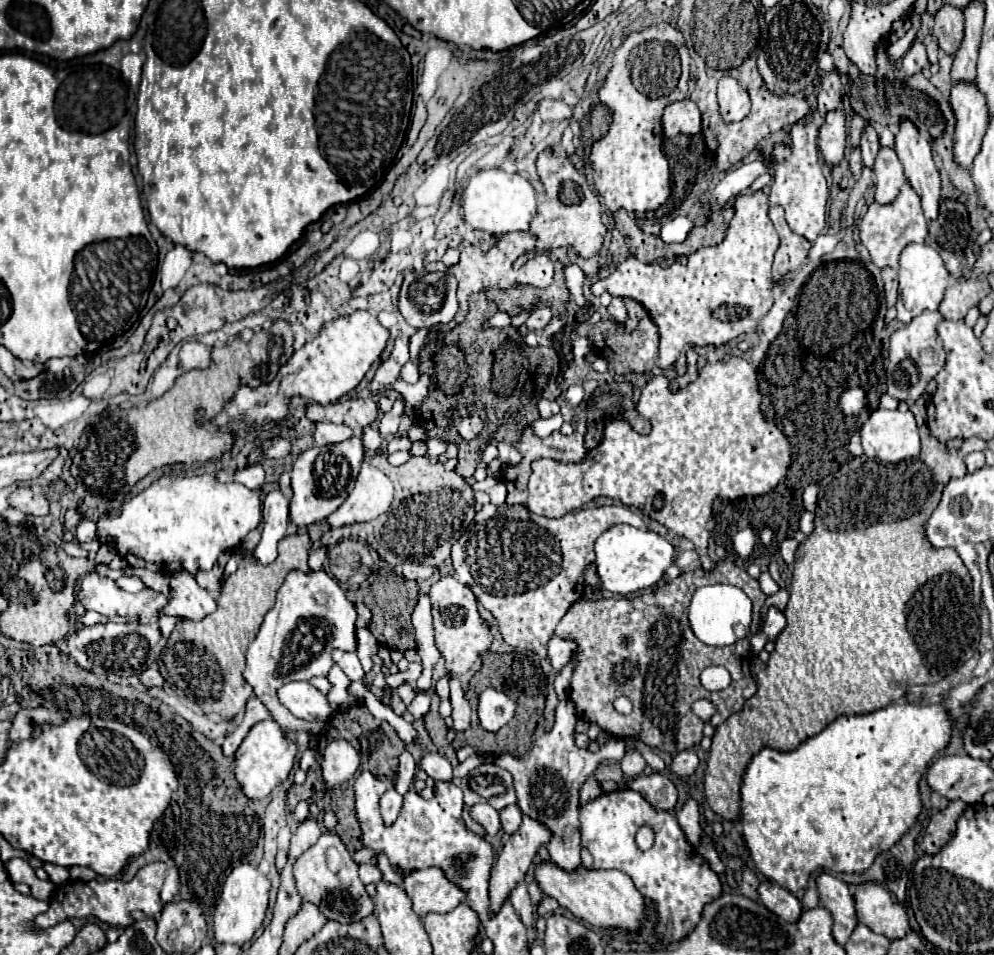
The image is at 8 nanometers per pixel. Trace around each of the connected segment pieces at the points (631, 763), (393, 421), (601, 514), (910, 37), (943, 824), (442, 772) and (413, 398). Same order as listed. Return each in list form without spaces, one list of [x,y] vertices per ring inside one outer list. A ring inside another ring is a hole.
[[[629,750],[619,764],[621,764],[621,770],[623,770],[627,780],[639,776],[643,772],[643,768],[645,768],[645,760],[643,760],[643,756],[637,750]]]
[[[395,400],[391,412],[383,414],[383,418],[377,422],[379,424],[379,432],[383,436],[393,436],[397,432],[397,428],[399,428],[401,416],[403,416],[403,400]]]
[[[503,504],[483,506],[473,524],[463,532],[463,536],[453,544],[451,558],[455,576],[461,584],[469,586],[477,600],[495,616],[499,632],[503,640],[515,648],[533,650],[541,658],[545,658],[545,644],[553,636],[555,626],[561,622],[565,612],[573,606],[573,602],[581,600],[585,578],[585,568],[595,560],[595,540],[615,524],[629,524],[635,528],[643,526],[643,520],[631,512],[627,506],[601,506],[601,508],[585,508],[565,514],[559,520],[551,520],[545,516],[537,516],[529,512],[525,506]]]
[[[911,24],[911,28],[907,30],[905,36],[901,36],[899,40],[895,40],[895,42],[891,42],[891,44],[887,46],[887,54],[889,54],[889,58],[891,58],[893,62],[901,60],[901,56],[903,56],[903,54],[909,50],[909,46],[913,44],[915,36],[917,36],[917,28],[913,28],[913,24]]]
[[[951,800],[945,810],[937,812],[931,818],[931,822],[927,826],[927,834],[921,844],[927,854],[937,854],[937,852],[941,852],[941,848],[945,844],[949,844],[949,840],[953,838],[955,828],[957,828],[957,818],[965,812],[965,806],[967,804],[961,800]]]
[[[427,752],[421,758],[421,766],[433,780],[443,780],[443,782],[451,782],[453,780],[453,768],[441,754],[429,754]]]
[[[421,374],[417,384],[407,384],[403,380],[393,384],[393,390],[397,390],[403,396],[403,400],[405,400],[405,414],[411,420],[415,420],[415,414],[419,414],[421,404],[423,404],[423,400],[429,394],[429,384],[431,384],[431,376],[429,374]]]

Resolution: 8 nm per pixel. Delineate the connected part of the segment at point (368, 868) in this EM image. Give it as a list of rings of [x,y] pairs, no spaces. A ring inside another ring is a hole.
[[[361,864],[359,866],[359,878],[363,884],[369,884],[369,882],[379,882],[381,880],[381,872],[377,868],[377,864]]]

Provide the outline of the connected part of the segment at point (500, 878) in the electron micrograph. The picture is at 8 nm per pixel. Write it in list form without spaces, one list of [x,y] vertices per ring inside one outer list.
[[[527,814],[523,816],[523,822],[519,826],[519,830],[515,834],[509,836],[509,840],[505,842],[499,858],[497,858],[497,864],[493,866],[493,872],[491,872],[491,882],[489,882],[489,898],[491,898],[491,910],[497,912],[499,906],[503,904],[503,900],[509,896],[509,892],[525,878],[525,872],[529,870],[531,862],[533,862],[533,856],[537,854],[537,850],[541,846],[547,846],[549,840],[553,838],[553,834],[549,834],[549,828],[545,824],[541,824],[539,820],[535,818],[529,818]]]

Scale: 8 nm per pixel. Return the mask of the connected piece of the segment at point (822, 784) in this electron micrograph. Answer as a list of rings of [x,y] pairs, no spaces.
[[[893,702],[881,710],[861,714],[861,716],[837,716],[823,732],[807,738],[799,748],[791,752],[777,752],[773,748],[763,748],[759,754],[753,756],[751,764],[745,770],[743,776],[743,786],[741,786],[741,824],[743,824],[743,838],[749,848],[749,854],[757,866],[757,870],[777,882],[779,886],[787,888],[789,892],[797,894],[799,890],[803,892],[809,886],[809,878],[815,870],[821,870],[823,866],[829,866],[831,872],[847,872],[847,874],[861,874],[865,872],[877,858],[877,854],[883,854],[891,846],[895,846],[913,826],[917,816],[923,810],[921,794],[919,794],[919,780],[929,768],[929,762],[937,752],[949,746],[951,734],[955,730],[955,720],[949,716],[949,710],[945,710],[943,704],[917,704],[917,702]]]

